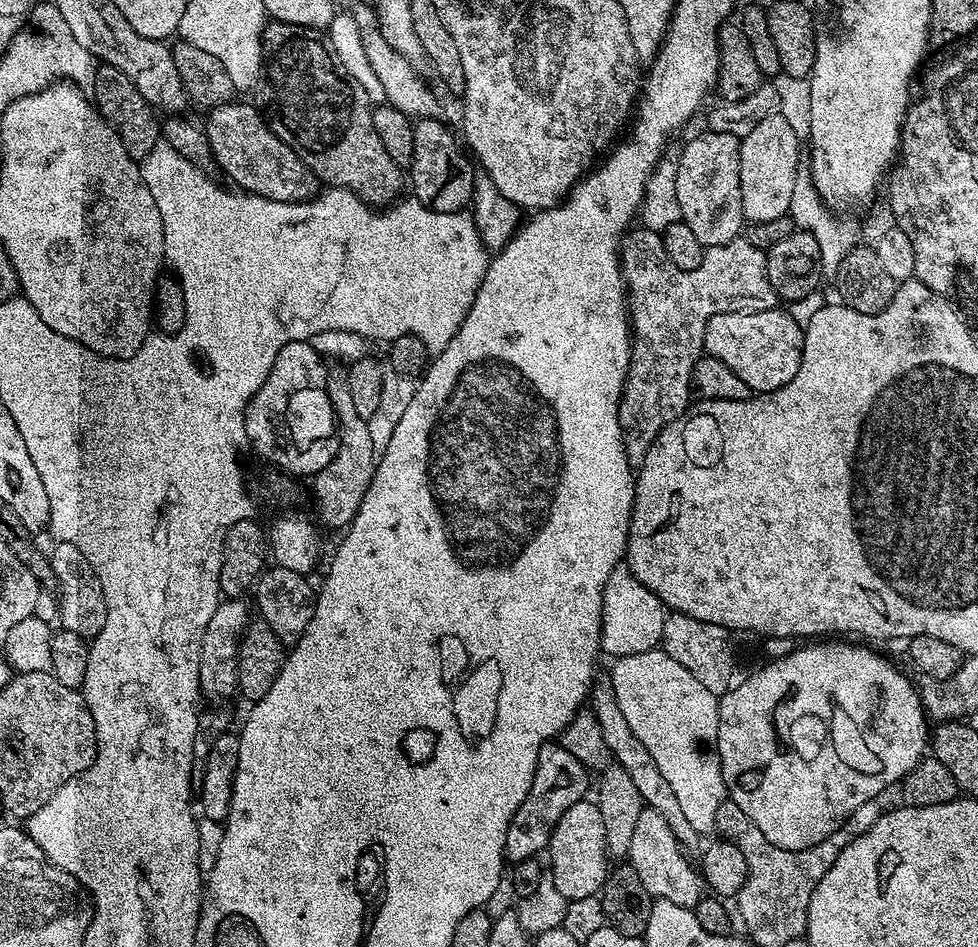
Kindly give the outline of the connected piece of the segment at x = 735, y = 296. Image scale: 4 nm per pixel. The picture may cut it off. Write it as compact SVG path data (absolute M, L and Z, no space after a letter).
M636 226L622 237L622 271L628 293L632 361L628 367L628 377L624 379L624 393L620 399L620 425L628 460L633 466L639 466L643 464L661 430L681 419L689 411L688 396L693 395L692 371L701 356L705 355L706 322L710 322L714 314L761 312L775 308L778 304L778 293L768 271L765 249L752 244L748 238L737 238L722 246L707 249L702 258L702 266L687 272L670 262L661 233Z

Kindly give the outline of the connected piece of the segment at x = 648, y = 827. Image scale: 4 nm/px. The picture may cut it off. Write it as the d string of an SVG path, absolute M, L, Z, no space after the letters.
M645 806L642 814L638 814L634 838L630 838L627 863L638 870L638 878L642 878L642 886L646 886L649 896L674 902L674 906L694 909L702 897L702 877L693 861L691 864L684 856L687 856L685 849L680 847L678 838L674 838L674 830L666 826L666 818L662 818L658 810Z

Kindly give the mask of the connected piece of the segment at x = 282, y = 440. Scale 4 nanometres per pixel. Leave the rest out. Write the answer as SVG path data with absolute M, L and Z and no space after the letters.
M291 340L282 346L266 382L244 414L250 448L292 478L315 477L332 461L338 447L336 411L328 393L328 368L315 350L307 340Z

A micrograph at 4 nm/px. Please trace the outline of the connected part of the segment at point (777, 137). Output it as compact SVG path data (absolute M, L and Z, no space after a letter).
M781 114L762 118L750 134L740 141L740 173L738 182L742 182L742 210L744 219L755 226L774 222L774 218L789 215L790 198L794 193L794 182L798 167L796 155L802 151L802 144L792 129L792 124Z

